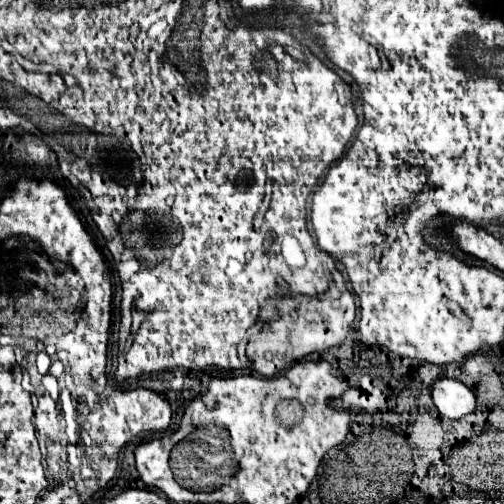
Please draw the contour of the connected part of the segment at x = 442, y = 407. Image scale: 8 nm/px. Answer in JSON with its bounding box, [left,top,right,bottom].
[432,379,476,419]

